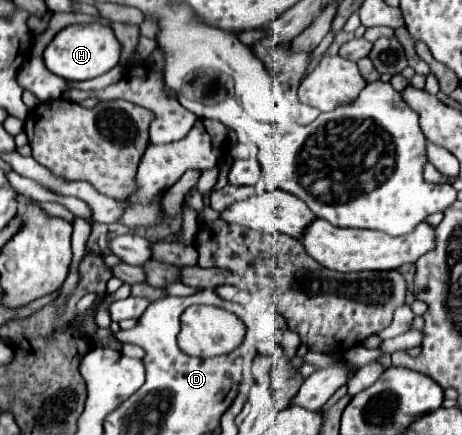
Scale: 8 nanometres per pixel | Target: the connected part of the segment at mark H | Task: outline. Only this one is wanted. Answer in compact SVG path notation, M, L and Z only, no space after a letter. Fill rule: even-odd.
M84 23L84 25L68 25L64 27L52 43L44 51L44 65L48 65L50 73L56 73L58 77L64 77L68 81L86 81L94 79L98 75L104 75L120 61L120 43L114 37L112 29L102 23Z

